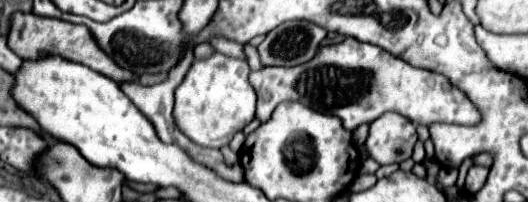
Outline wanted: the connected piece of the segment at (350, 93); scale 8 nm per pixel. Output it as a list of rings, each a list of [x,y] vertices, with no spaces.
[[[352,37],[322,47],[320,53],[304,65],[264,67],[260,71],[252,71],[250,83],[258,93],[256,119],[262,123],[270,119],[272,111],[282,101],[298,101],[320,113],[336,115],[342,119],[344,129],[348,131],[354,131],[362,123],[372,123],[376,117],[388,111],[396,111],[414,125],[424,127],[430,127],[432,123],[472,127],[482,123],[482,113],[476,109],[476,105],[444,75],[412,67],[378,45],[360,43]]]

